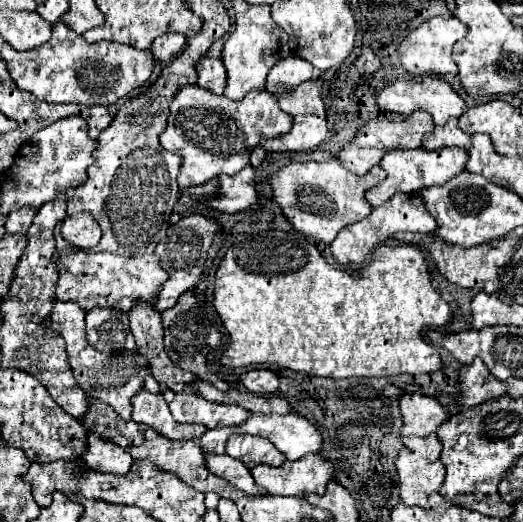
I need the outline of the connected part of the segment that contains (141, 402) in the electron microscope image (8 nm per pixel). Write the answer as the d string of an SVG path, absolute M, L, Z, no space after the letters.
M146 389L132 397L132 419L170 439L198 439L206 431L204 425L184 425L174 421L164 395L148 393Z

